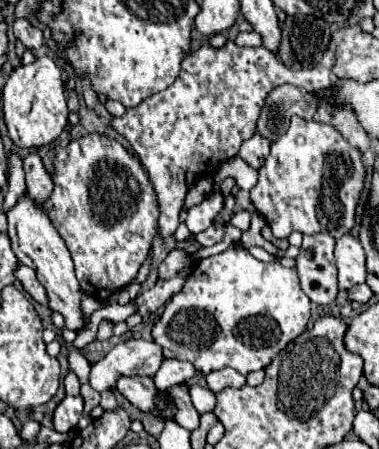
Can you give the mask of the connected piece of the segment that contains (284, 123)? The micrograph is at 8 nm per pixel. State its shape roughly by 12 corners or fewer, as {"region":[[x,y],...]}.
{"region":[[292,85],[272,89],[256,135],[274,143],[294,115],[312,119],[320,95]]}

